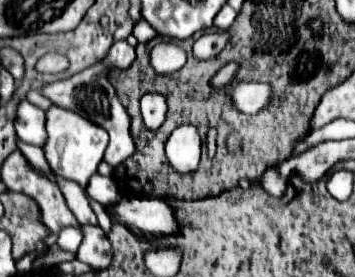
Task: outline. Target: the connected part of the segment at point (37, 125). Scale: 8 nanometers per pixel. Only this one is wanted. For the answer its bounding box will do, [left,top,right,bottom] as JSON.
[16,100,46,148]

